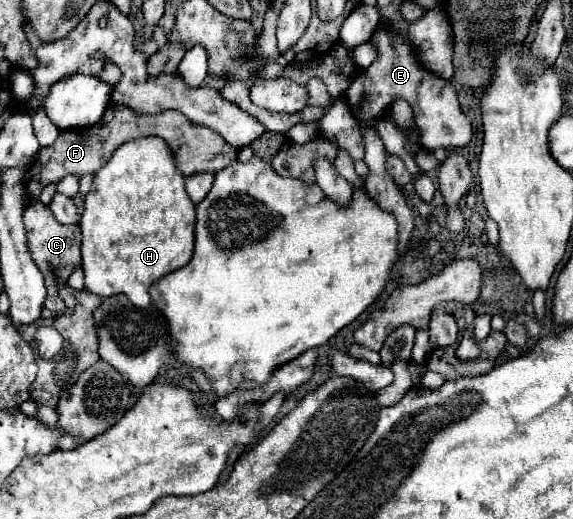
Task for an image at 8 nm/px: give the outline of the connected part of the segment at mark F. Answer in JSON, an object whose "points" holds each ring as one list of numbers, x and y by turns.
{"points":[[111,104,105,110,103,118,97,124,93,124,91,128,61,132,51,146,45,146,45,148,39,150,37,160,25,172,25,186,29,190,31,200,37,200,43,186,47,186,51,182,59,182,67,174,81,174,81,176,83,174,95,174,113,156,113,152,121,144,125,144,129,140,135,140,135,138,141,138,141,136,161,136,171,146,171,150,177,158,177,168,185,176,191,176,191,174,197,174,197,172,215,174,215,172,223,170,225,166,229,166,231,162,237,160,237,148,227,144,211,128,193,124,191,120,187,120,177,110,165,110,157,116,153,116,153,114,143,116,143,114,133,112,133,108,129,108,129,106]]}

